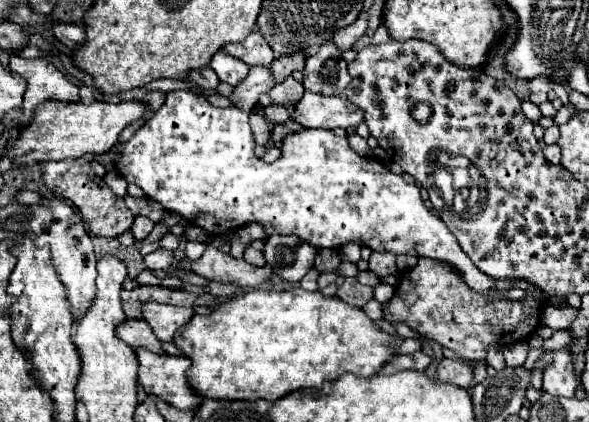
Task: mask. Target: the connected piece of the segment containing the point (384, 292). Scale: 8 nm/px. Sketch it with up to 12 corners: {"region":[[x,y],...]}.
{"region":[[379,283],[375,301],[387,303],[393,297],[393,287]]}

